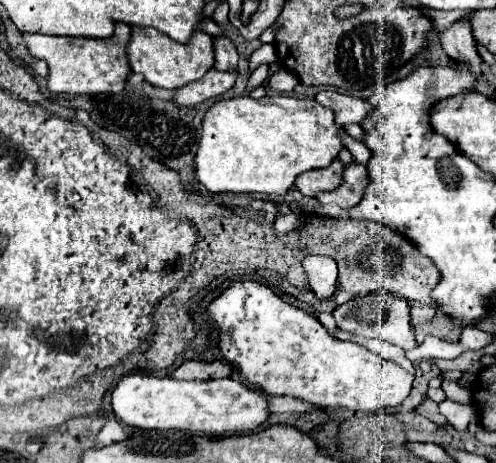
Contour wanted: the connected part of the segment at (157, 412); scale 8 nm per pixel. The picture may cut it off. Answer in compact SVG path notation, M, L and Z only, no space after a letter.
M142 373L126 375L112 391L112 407L120 421L138 429L176 429L204 433L210 437L250 433L270 415L268 395L252 391L232 377L210 381L178 381L172 377L154 377Z

